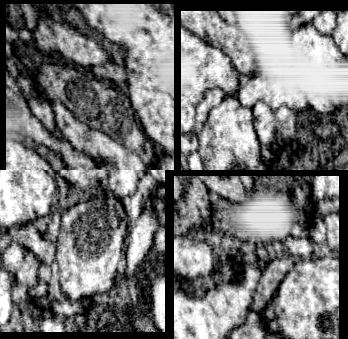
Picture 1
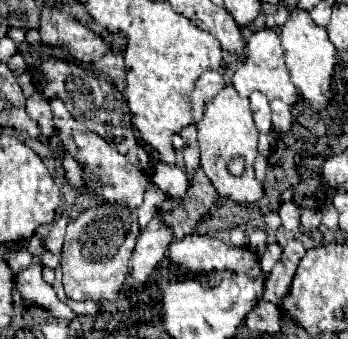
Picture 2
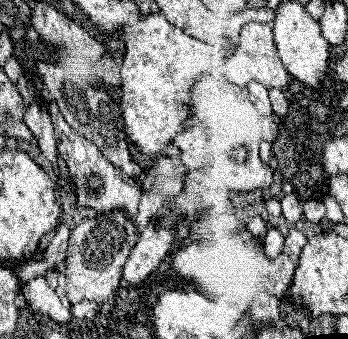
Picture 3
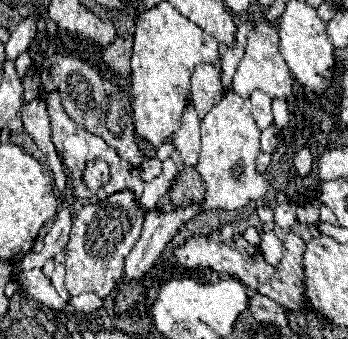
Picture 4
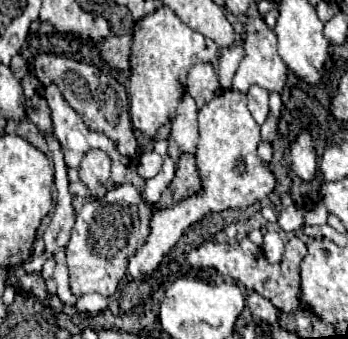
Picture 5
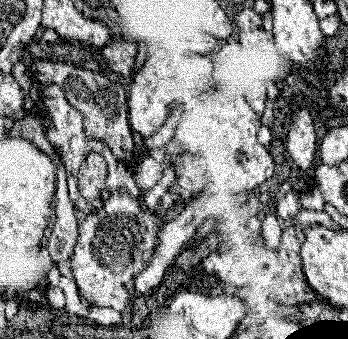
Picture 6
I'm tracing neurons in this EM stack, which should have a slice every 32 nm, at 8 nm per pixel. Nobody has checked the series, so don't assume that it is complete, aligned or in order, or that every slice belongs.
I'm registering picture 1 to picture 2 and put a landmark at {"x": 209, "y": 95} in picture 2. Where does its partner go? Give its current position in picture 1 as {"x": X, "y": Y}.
{"x": 211, "y": 106}

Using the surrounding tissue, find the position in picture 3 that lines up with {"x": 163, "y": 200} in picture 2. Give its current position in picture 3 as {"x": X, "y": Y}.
{"x": 159, "y": 208}

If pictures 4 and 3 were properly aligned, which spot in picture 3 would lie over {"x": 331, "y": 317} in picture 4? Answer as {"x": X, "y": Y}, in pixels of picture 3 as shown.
{"x": 316, "y": 303}

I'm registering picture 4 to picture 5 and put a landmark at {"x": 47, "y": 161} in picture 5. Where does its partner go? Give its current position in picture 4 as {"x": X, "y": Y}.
{"x": 45, "y": 168}

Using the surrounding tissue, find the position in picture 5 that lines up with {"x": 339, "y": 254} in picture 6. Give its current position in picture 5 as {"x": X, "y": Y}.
{"x": 339, "y": 265}

